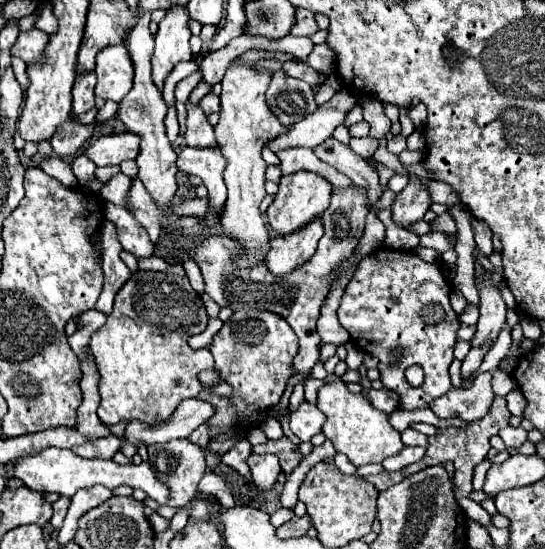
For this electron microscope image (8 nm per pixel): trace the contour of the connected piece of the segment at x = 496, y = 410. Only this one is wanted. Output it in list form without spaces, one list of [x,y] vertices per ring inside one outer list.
[[[494,397],[492,407],[488,409],[488,413],[486,413],[480,421],[472,421],[472,423],[468,423],[466,427],[444,427],[444,429],[438,429],[438,433],[436,433],[434,437],[428,437],[428,457],[424,457],[422,461],[418,461],[418,463],[414,463],[414,465],[410,465],[410,467],[404,467],[404,469],[400,469],[400,471],[396,471],[396,473],[382,471],[382,473],[378,473],[378,475],[368,475],[366,481],[370,481],[378,491],[386,491],[386,489],[392,487],[394,483],[404,481],[406,477],[410,477],[410,475],[416,473],[416,471],[422,471],[422,469],[426,469],[426,467],[430,467],[430,465],[438,465],[438,463],[444,463],[444,461],[452,461],[455,468],[455,487],[453,490],[458,504],[466,511],[466,515],[468,515],[470,519],[480,521],[480,523],[486,527],[486,519],[490,519],[490,515],[488,515],[476,501],[468,499],[468,495],[474,491],[472,486],[474,467],[476,467],[480,461],[486,459],[486,453],[488,453],[488,449],[490,449],[490,437],[492,437],[492,435],[498,435],[498,431],[500,431],[502,427],[506,427],[508,421],[510,421],[510,411],[508,411],[508,407],[506,407],[506,399],[504,399],[504,397]]]

